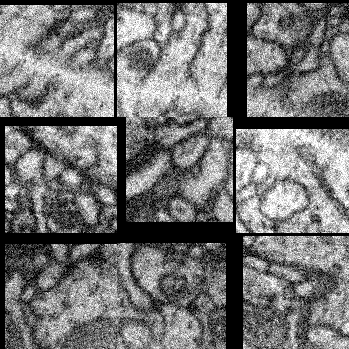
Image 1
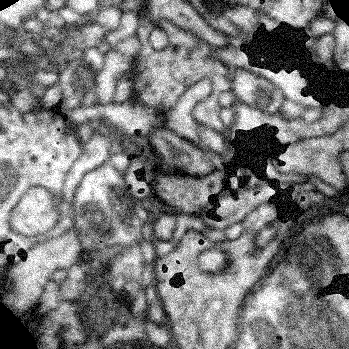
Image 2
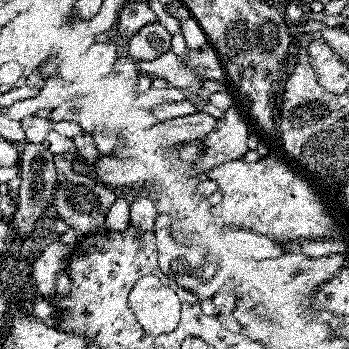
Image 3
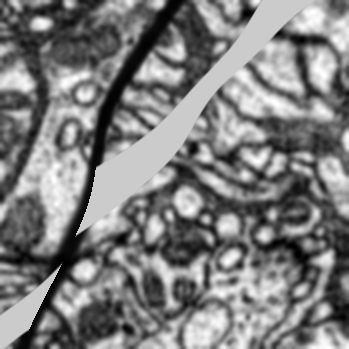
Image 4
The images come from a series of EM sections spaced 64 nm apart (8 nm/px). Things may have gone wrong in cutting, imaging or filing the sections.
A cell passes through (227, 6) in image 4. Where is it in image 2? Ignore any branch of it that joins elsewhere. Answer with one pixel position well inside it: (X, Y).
(243, 19)

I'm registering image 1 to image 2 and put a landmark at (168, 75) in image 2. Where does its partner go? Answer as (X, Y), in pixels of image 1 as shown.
(108, 138)

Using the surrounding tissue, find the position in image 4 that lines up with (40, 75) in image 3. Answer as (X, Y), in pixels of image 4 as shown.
(327, 74)

